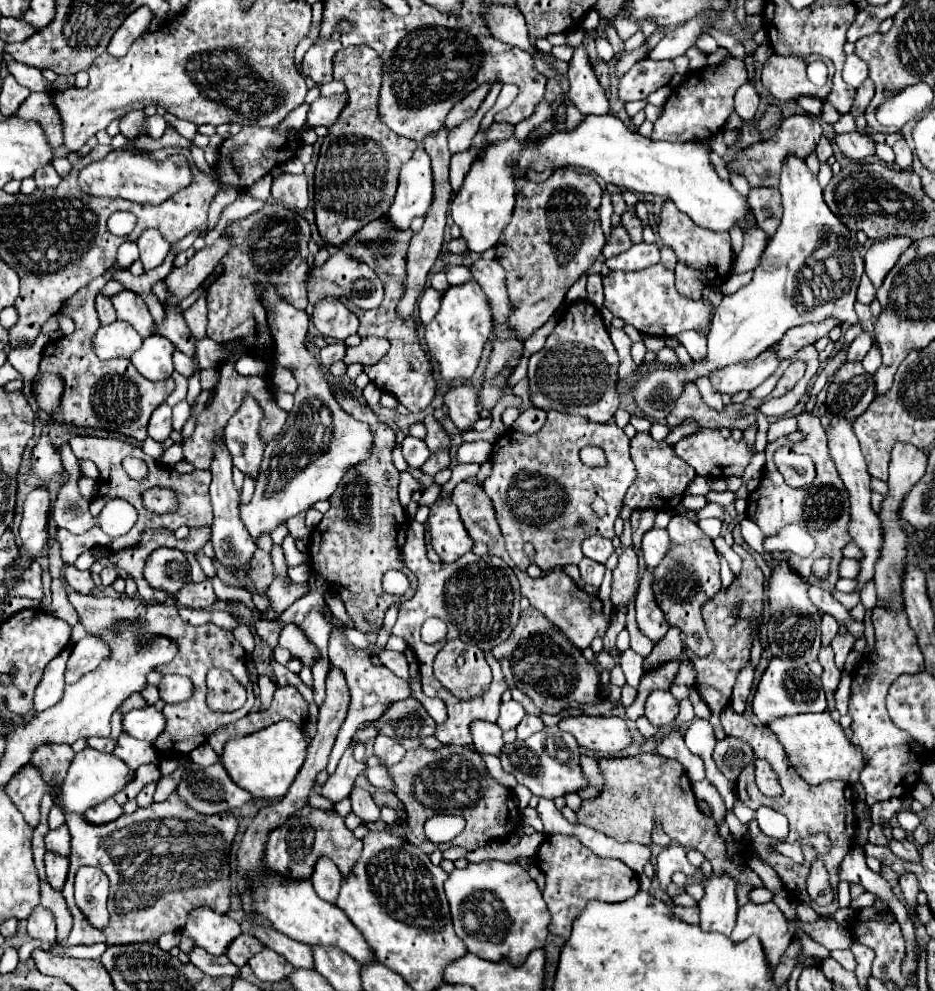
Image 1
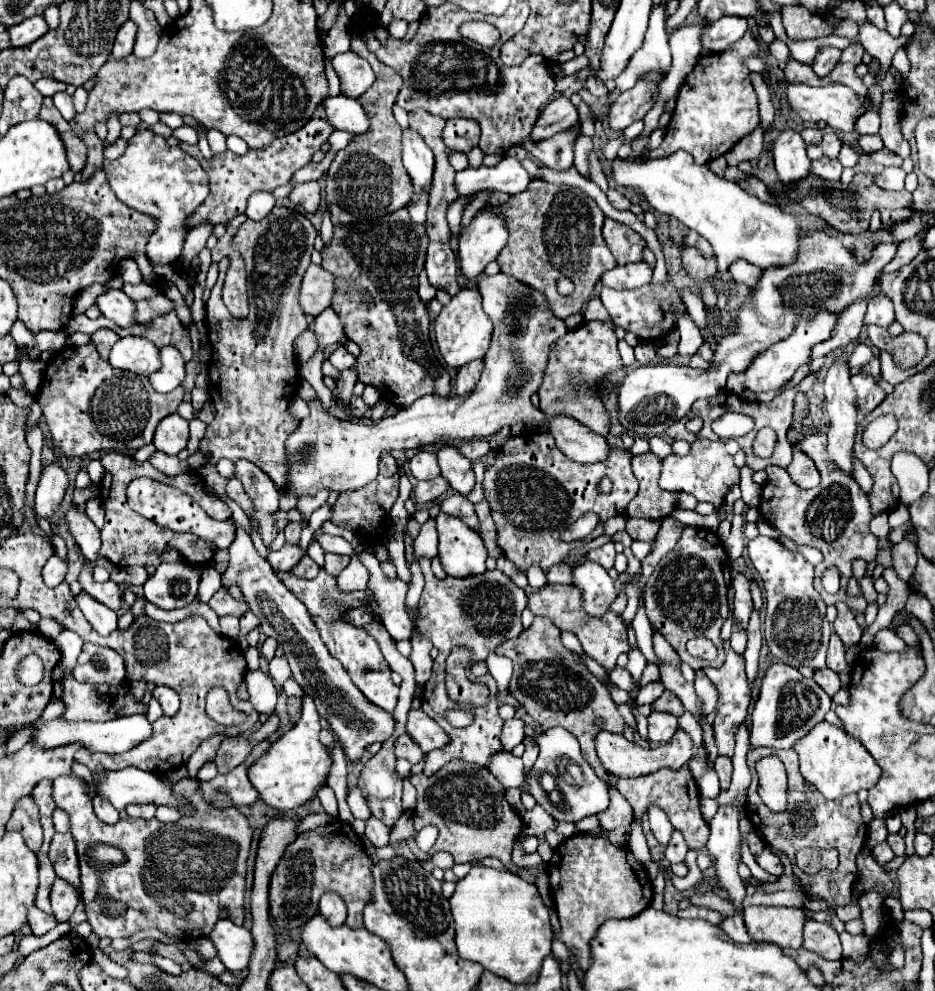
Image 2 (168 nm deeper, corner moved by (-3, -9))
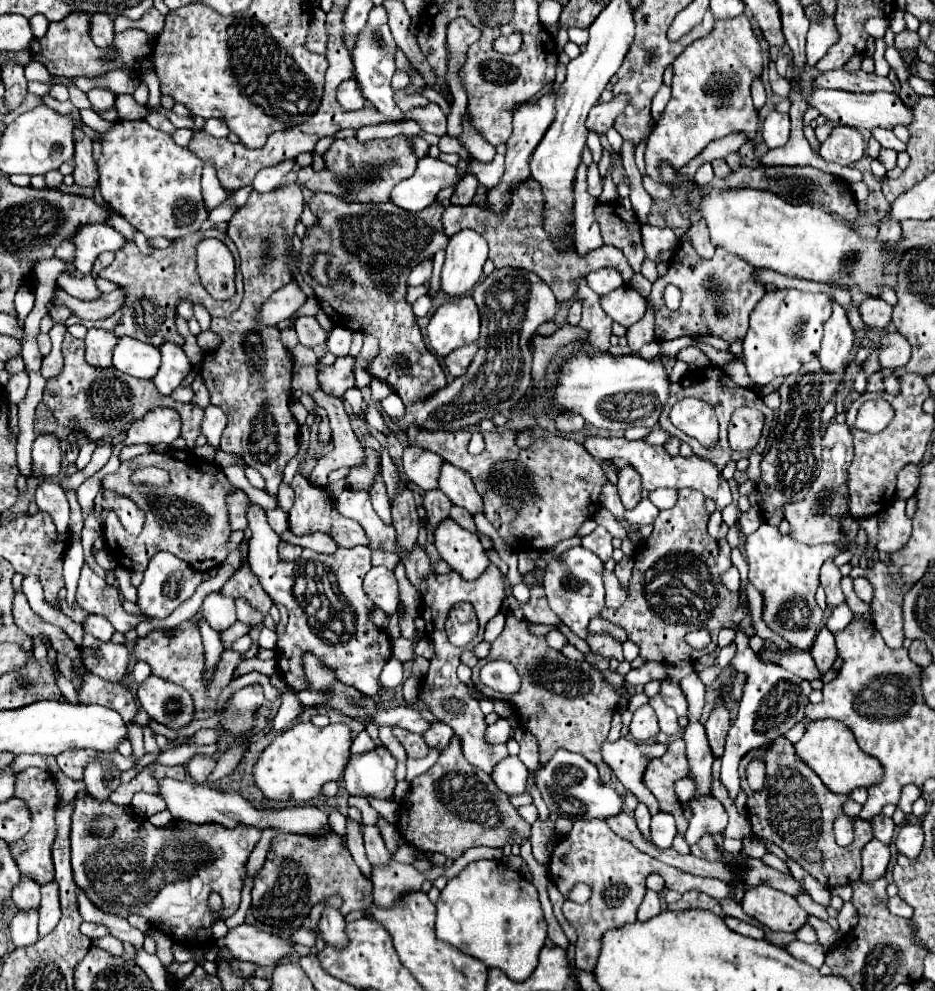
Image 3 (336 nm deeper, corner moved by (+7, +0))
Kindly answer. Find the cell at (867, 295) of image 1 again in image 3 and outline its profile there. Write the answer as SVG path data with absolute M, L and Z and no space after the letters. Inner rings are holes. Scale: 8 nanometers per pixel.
M864 300L860 304L860 316L866 324L884 330L892 320L892 306L884 300Z

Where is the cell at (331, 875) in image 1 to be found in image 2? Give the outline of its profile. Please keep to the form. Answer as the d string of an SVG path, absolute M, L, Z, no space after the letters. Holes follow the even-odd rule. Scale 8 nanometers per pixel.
M324 893L320 899L320 913L332 923L332 927L342 925L346 921L346 905L338 893Z

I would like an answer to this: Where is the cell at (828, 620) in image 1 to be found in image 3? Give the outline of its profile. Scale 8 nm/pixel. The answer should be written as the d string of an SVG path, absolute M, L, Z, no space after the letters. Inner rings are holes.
M822 628L822 630L818 632L818 636L816 636L816 640L814 640L812 648L810 648L810 654L812 654L814 662L816 662L818 672L824 676L824 674L832 668L832 664L834 664L834 660L836 660L834 634L832 634L828 628Z

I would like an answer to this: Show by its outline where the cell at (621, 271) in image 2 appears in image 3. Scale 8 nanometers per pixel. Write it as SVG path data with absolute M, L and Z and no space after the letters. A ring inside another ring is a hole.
M602 268L602 272L592 272L592 274L588 274L588 284L590 284L590 288L592 288L596 294L604 296L604 294L620 288L620 286L624 284L624 280L622 280L622 276L618 276L618 272L614 272L612 268L610 268L610 270Z

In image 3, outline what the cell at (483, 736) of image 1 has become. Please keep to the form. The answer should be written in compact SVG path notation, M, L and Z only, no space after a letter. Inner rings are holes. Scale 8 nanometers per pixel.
M508 756L506 760L502 760L502 764L498 764L498 768L494 768L492 780L508 796L524 794L528 782L528 768L520 762L518 756Z

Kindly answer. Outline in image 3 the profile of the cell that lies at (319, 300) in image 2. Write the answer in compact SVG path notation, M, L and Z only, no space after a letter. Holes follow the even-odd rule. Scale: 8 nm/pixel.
M286 284L286 288L280 288L274 292L258 310L258 322L266 326L276 326L278 322L290 318L302 304L306 302L306 294L296 284Z

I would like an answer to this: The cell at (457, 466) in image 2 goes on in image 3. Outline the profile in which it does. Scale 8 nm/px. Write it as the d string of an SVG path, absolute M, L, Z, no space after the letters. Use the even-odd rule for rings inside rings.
M452 464L442 466L442 476L440 476L440 490L450 498L452 504L468 510L472 516L484 510L482 496L476 492L470 476L462 472L460 468L454 468Z

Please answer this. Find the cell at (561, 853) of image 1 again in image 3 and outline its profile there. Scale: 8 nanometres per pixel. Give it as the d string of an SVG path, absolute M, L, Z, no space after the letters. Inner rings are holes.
M578 820L574 822L572 832L562 838L550 858L550 878L566 898L562 912L566 920L576 928L578 942L576 942L576 968L584 972L594 972L594 966L600 956L602 948L602 936L608 930L622 928L624 924L636 922L638 906L642 904L642 898L646 894L646 876L648 874L660 874L666 880L666 886L670 890L676 890L680 894L688 890L704 892L712 898L728 898L730 886L716 878L700 878L688 872L682 872L674 866L666 866L660 860L654 860L642 852L638 852L630 842L614 836L614 832L608 828L604 820ZM576 884L588 884L592 888L592 896L586 904L576 904L568 900L570 890Z

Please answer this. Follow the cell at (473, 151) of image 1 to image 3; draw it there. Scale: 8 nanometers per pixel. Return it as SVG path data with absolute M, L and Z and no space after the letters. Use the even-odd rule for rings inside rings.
M458 17L447 28L446 48L448 48L448 64L446 64L446 82L450 86L450 92L454 96L452 112L448 116L448 134L460 136L462 134L462 112L468 104L468 94L464 90L460 68L466 62L466 52L470 44L474 44L480 38L480 30L470 26L470 22L464 17Z

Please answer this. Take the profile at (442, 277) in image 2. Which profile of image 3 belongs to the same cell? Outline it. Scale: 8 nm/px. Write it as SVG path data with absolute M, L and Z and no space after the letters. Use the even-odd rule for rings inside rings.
M432 260L420 262L408 276L408 286L420 286L420 284L428 284L432 276Z

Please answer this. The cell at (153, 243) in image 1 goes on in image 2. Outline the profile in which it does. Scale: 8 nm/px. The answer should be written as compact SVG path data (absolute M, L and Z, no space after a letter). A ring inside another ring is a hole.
M138 129L128 141L128 149L116 161L104 161L104 171L114 195L128 207L156 219L156 229L146 245L152 265L172 265L186 239L186 217L208 197L208 175L200 163L180 147L168 147L164 137L150 129Z

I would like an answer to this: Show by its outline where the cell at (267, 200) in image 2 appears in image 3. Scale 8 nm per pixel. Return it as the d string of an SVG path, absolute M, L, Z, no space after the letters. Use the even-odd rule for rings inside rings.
M292 158L292 160L284 160L284 162L280 162L278 166L264 168L262 172L258 172L258 176L256 176L254 184L252 184L254 190L258 190L258 192L270 192L270 190L278 188L278 186L282 184L284 176L292 170L294 162L296 162L294 158Z

